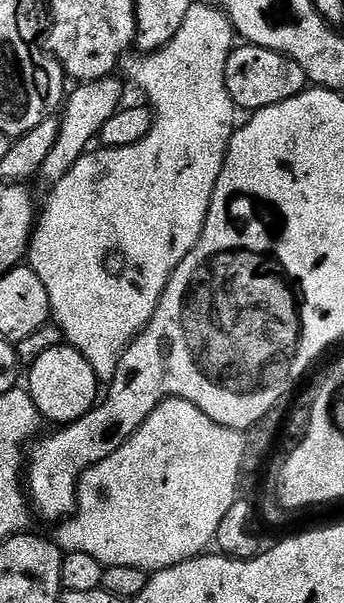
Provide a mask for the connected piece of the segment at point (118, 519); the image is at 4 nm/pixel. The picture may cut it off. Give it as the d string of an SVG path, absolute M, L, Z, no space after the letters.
M185 399L164 400L163 403L156 406L154 413L150 413L150 417L146 417L143 425L121 447L114 449L114 453L110 453L110 457L106 457L95 463L90 469L86 469L86 473L80 479L80 484L76 486L76 511L67 521L61 522L55 528L55 531L57 530L56 535L54 534L55 542L59 543L61 551L87 553L105 568L134 565L134 569L142 569L149 573L165 571L167 567L173 567L186 562L187 559L195 559L197 555L205 554L213 546L218 533L218 525L222 525L222 517L226 517L230 505L234 505L238 498L236 490L240 487L240 475L242 476L244 471L245 442L245 436L241 432L231 431L229 427L223 427L210 421L210 417L206 417L206 413L202 413L202 409L198 409L190 401Z

